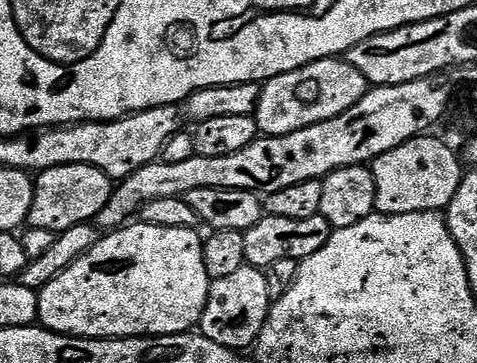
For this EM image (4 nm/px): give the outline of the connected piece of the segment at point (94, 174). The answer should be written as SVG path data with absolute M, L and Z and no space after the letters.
M71 164L40 171L33 184L35 200L31 200L28 225L47 228L53 234L59 235L67 228L75 228L84 222L92 223L103 204L107 204L107 200L113 195L114 185L114 179L108 178L94 166Z

